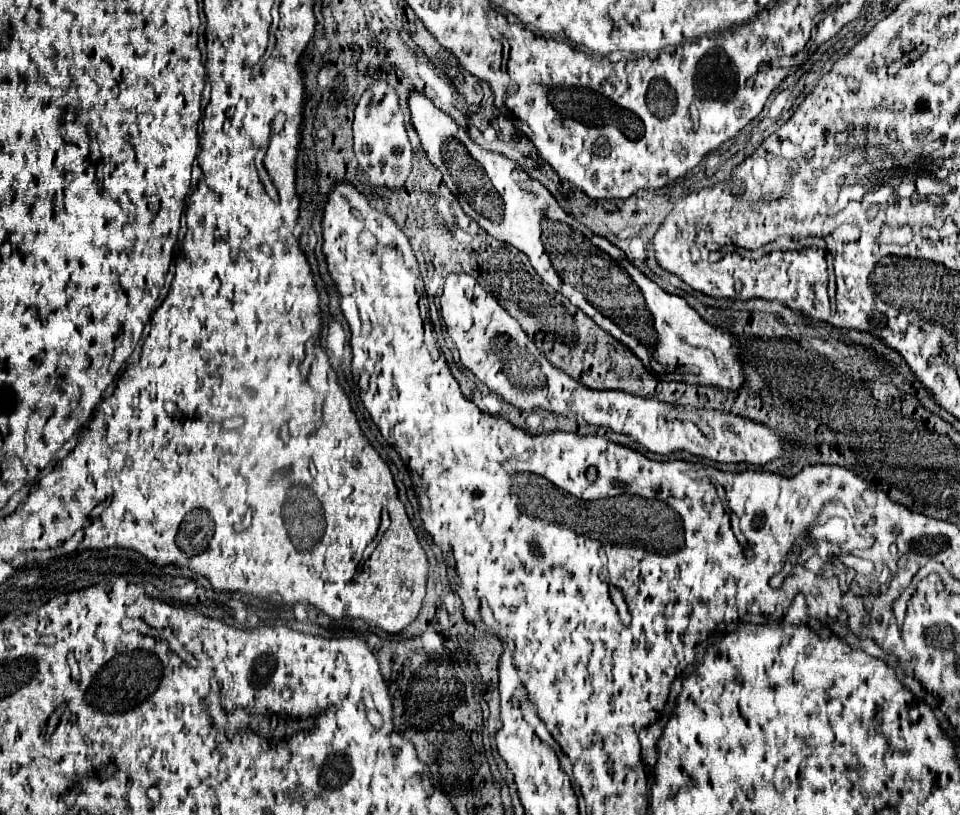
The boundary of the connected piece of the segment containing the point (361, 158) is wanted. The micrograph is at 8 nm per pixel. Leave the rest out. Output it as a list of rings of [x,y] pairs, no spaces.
[[[378,80],[366,88],[356,104],[354,116],[354,154],[360,168],[368,174],[374,186],[404,188],[412,166],[412,146],[404,126],[404,112],[396,88],[386,80]]]

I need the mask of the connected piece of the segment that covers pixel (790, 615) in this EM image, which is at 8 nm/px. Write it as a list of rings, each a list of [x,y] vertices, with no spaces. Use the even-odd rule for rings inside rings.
[[[798,594],[793,599],[786,616],[783,619],[783,625],[793,625],[805,623],[807,616],[807,603],[803,594]]]

